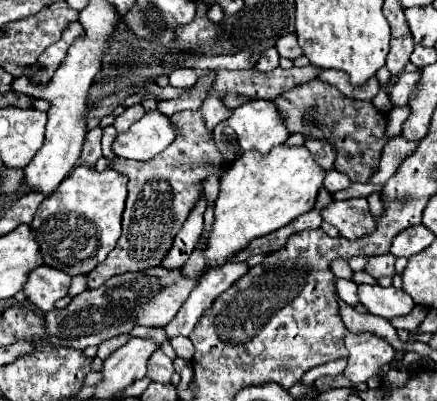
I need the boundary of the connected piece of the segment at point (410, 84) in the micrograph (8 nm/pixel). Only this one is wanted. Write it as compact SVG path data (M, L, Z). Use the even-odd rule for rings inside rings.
M420 69L414 73L400 75L400 81L392 89L392 105L394 107L406 105L414 97L414 91L418 87L418 79L420 79Z

